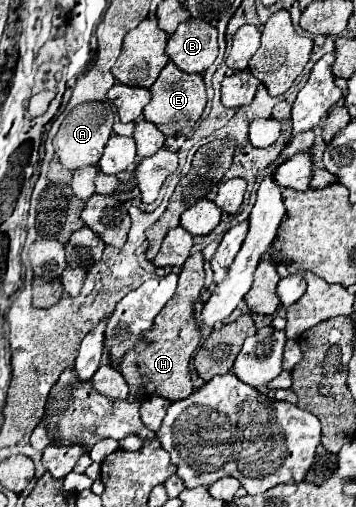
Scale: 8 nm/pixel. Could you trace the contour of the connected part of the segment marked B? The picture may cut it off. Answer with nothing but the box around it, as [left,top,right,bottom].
[166,19,218,73]

